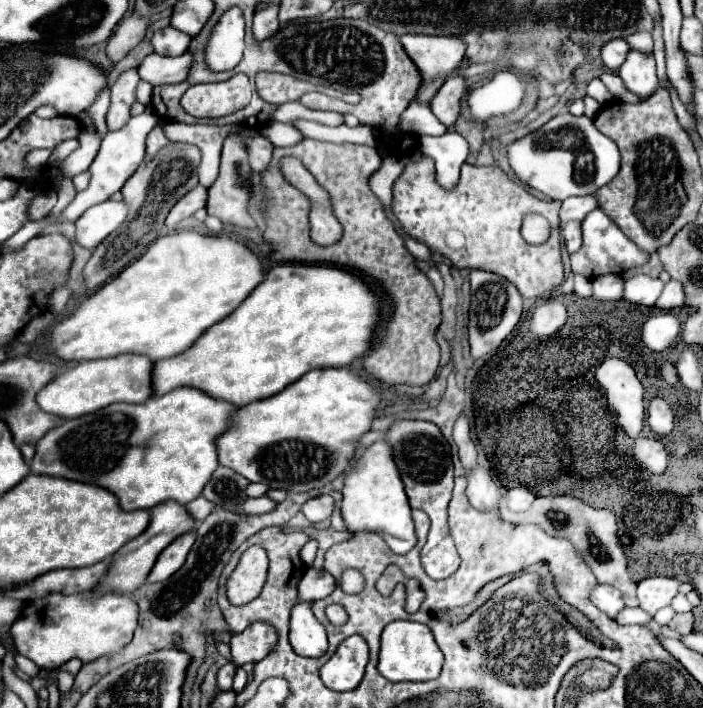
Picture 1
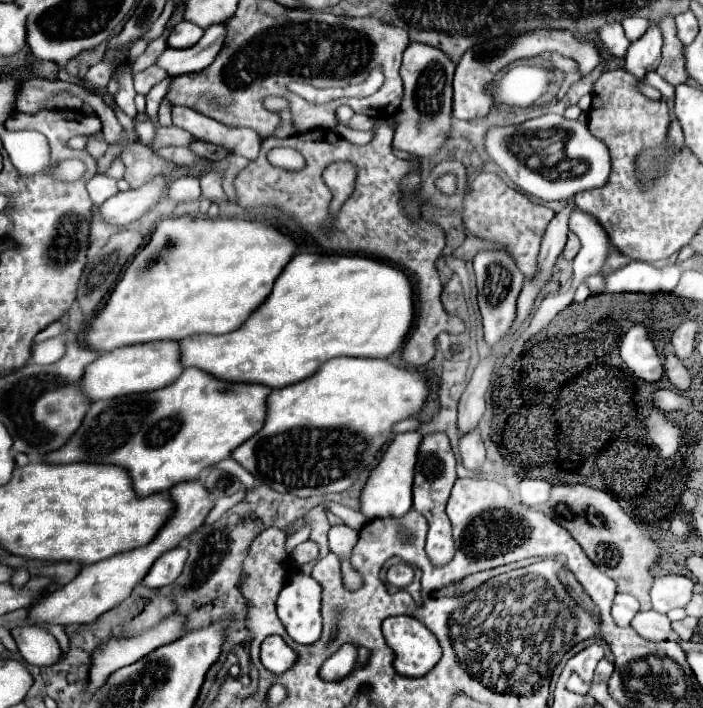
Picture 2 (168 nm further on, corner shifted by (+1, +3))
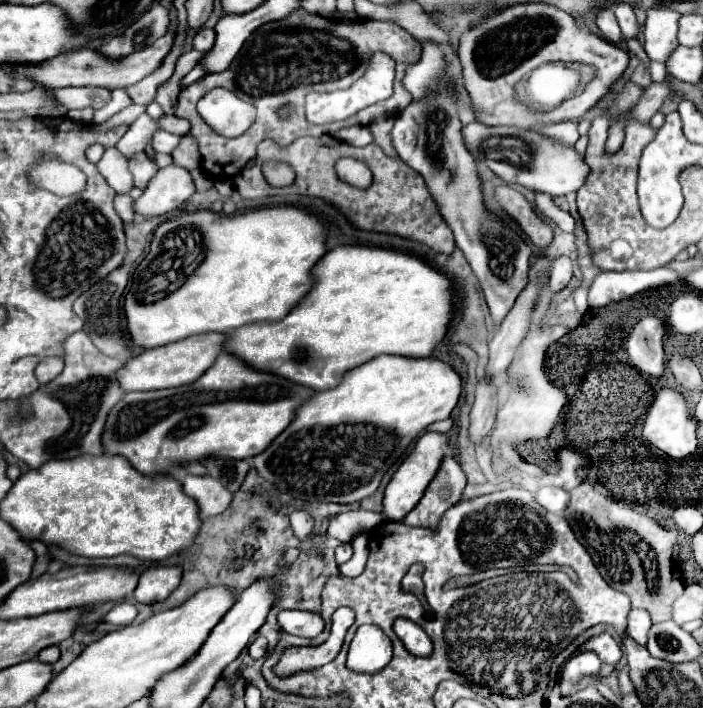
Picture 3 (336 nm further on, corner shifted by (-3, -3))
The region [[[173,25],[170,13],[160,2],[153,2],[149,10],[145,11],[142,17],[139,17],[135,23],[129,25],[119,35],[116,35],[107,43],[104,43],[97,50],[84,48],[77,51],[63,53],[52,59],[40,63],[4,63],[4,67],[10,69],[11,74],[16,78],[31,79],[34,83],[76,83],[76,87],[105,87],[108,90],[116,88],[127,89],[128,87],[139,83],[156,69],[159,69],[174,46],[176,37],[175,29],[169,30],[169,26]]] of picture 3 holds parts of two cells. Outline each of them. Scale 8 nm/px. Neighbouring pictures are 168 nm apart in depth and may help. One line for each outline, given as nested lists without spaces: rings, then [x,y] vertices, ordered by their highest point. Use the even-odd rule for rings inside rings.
[[[153,2],[149,10],[145,11],[135,23],[129,25],[119,35],[98,47],[98,53],[109,59],[120,59],[124,56],[145,49],[163,37],[173,25],[170,13],[160,2]]]
[[[175,29],[168,30],[154,44],[120,59],[109,59],[109,57],[98,53],[98,50],[81,48],[73,53],[63,53],[63,55],[57,55],[40,63],[4,63],[4,67],[10,69],[14,77],[31,79],[34,83],[76,83],[76,87],[105,87],[108,90],[122,88],[126,90],[162,66],[162,62],[174,46],[175,37]]]

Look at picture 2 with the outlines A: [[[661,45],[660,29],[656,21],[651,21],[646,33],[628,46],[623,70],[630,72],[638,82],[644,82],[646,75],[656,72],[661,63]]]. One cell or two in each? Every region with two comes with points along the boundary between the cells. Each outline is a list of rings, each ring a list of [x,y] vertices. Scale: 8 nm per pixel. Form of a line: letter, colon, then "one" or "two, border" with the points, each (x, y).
A: one

